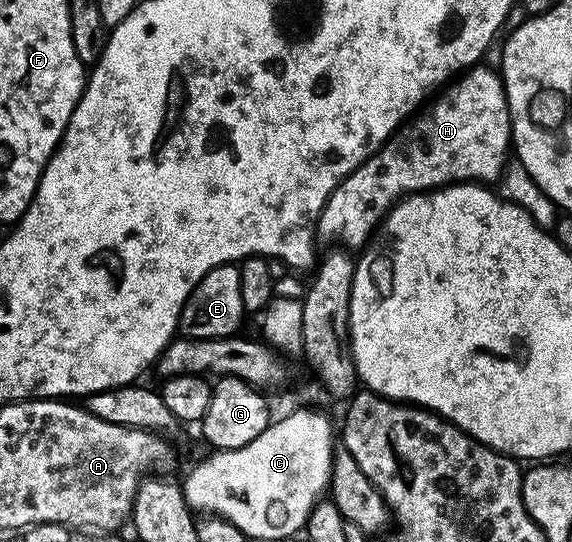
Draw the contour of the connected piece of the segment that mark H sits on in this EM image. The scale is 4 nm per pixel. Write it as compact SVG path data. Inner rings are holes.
M482 67L468 68L453 82L445 85L421 111L393 132L384 146L372 154L372 158L365 160L355 172L340 182L340 186L336 186L318 219L317 235L321 239L323 236L326 240L335 240L338 243L335 245L346 250L361 250L370 243L386 213L402 197L444 188L448 184L490 182L486 180L497 181L501 177L512 152L510 107L501 75L493 67Z

